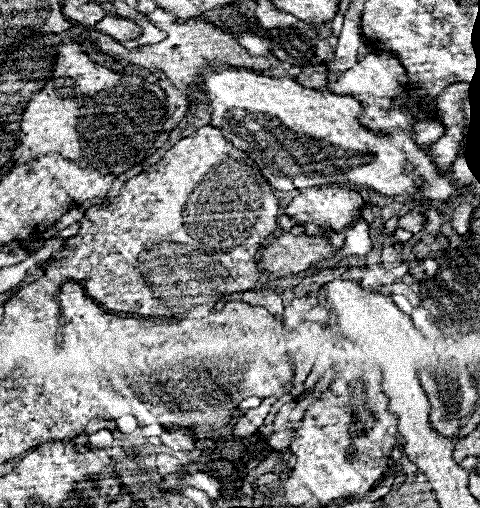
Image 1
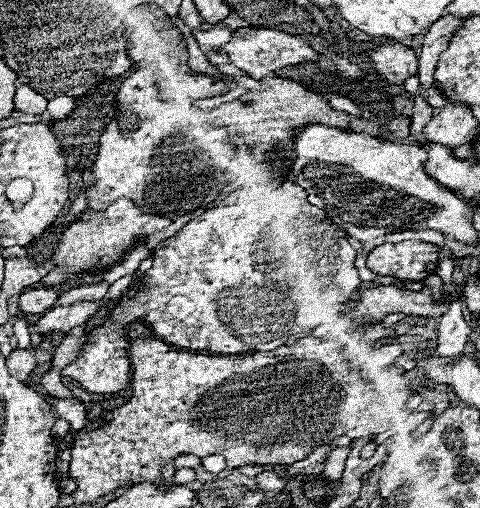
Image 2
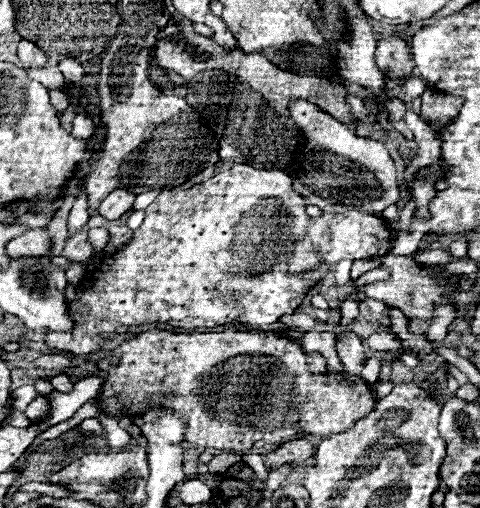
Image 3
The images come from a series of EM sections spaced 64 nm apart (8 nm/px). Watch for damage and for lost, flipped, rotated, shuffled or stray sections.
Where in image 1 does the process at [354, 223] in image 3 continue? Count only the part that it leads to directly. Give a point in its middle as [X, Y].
[335, 209]

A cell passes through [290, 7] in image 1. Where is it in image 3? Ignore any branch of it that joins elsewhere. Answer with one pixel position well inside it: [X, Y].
[392, 57]

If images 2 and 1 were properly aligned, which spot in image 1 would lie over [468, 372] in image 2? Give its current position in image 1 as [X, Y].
[388, 323]

